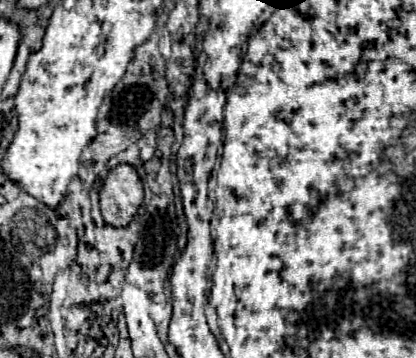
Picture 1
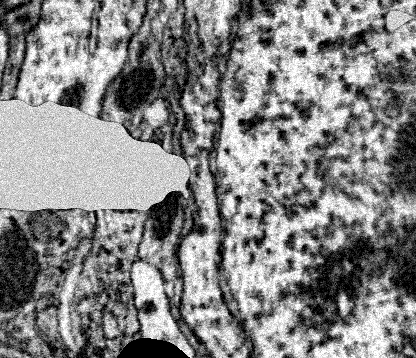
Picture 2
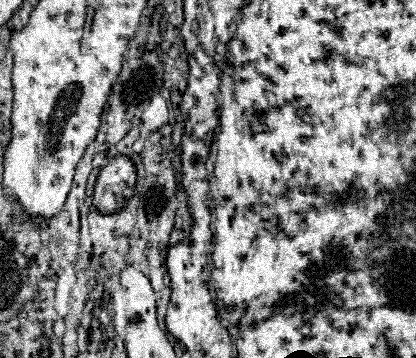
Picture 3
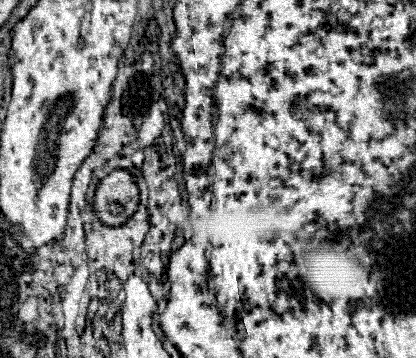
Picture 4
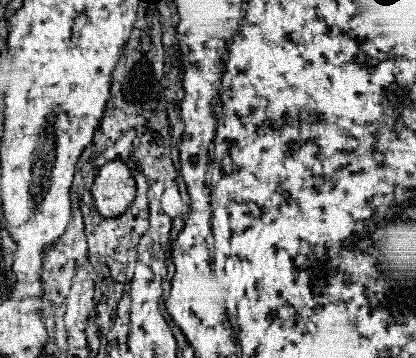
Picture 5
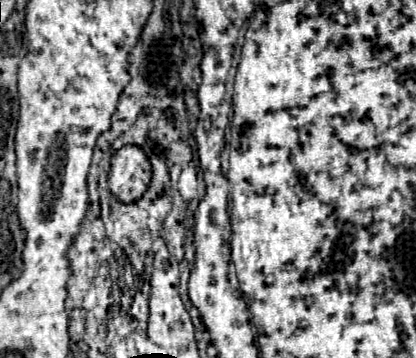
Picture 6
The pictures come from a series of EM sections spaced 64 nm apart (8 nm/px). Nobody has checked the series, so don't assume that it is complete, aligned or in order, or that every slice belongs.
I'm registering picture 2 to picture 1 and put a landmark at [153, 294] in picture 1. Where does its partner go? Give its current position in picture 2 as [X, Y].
[164, 272]

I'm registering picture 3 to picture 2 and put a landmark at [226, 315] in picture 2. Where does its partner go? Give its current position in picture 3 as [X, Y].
[211, 322]

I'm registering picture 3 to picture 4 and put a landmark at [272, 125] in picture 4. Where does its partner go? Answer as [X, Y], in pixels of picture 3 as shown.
[272, 131]

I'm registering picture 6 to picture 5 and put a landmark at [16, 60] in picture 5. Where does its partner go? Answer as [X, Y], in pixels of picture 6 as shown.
[33, 43]

